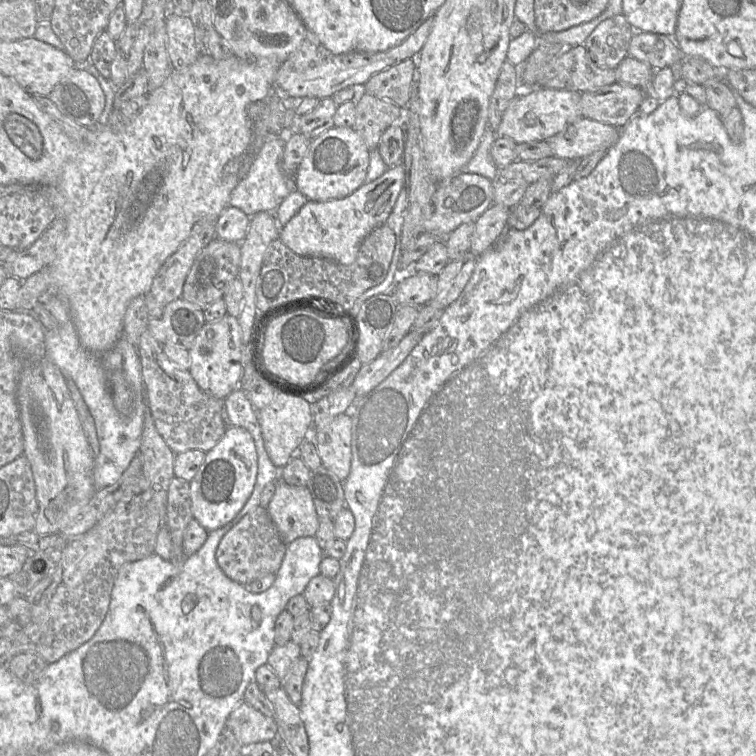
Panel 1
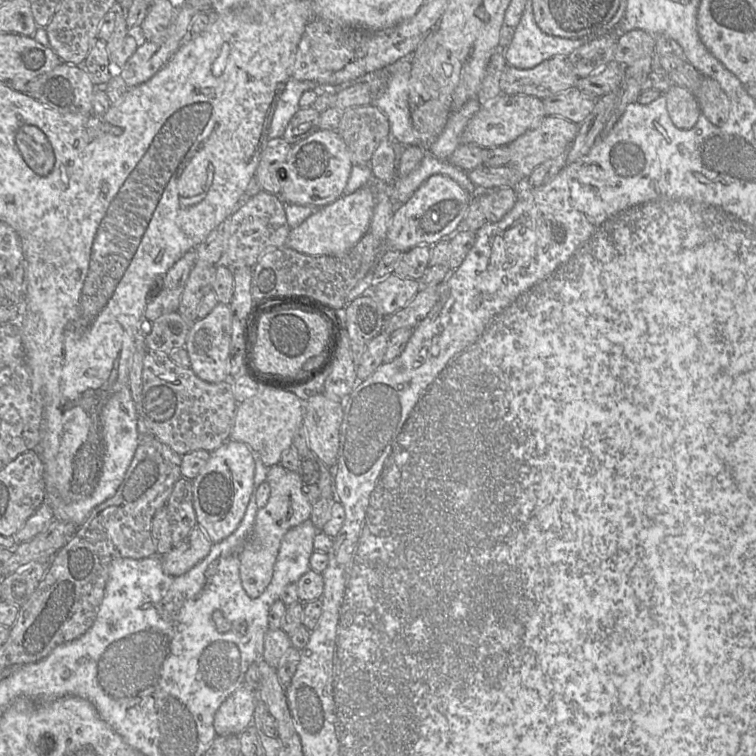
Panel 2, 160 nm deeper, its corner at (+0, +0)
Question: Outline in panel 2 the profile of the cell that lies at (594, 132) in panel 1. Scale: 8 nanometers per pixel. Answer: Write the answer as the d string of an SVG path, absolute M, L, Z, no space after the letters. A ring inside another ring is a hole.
M546 116L537 126L525 132L522 136L508 145L510 150L510 163L517 168L527 179L533 170L562 154L576 138L579 125L560 116Z

